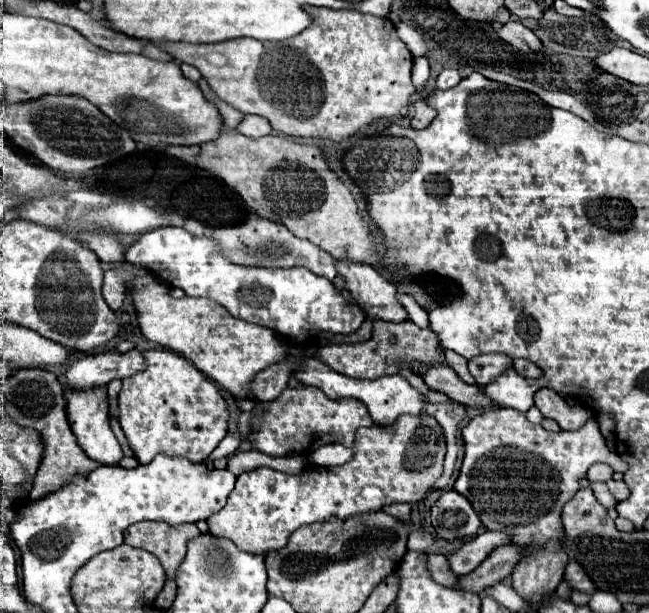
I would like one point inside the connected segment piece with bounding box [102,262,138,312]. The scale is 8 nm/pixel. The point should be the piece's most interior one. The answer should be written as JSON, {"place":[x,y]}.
{"place":[113,288]}

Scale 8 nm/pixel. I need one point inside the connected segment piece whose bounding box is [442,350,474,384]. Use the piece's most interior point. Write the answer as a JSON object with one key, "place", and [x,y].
{"place":[455,361]}

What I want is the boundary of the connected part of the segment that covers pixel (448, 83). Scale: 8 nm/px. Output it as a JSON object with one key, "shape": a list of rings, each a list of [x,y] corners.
{"shape":[[[442,70],[440,76],[438,76],[438,80],[436,80],[436,86],[438,86],[438,88],[452,88],[452,86],[456,86],[460,80],[462,80],[462,78],[460,78],[458,70]]]}

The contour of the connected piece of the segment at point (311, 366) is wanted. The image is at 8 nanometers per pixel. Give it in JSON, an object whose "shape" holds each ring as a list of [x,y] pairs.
{"shape":[[[290,348],[290,354],[304,356],[304,364],[298,366],[298,370],[294,372],[294,378],[298,378],[300,382],[304,382],[308,386],[322,388],[328,398],[360,400],[368,408],[368,414],[370,414],[374,426],[380,426],[380,428],[392,426],[398,420],[398,416],[402,416],[402,414],[412,414],[412,416],[424,414],[426,402],[422,400],[422,394],[414,386],[410,386],[410,382],[400,374],[392,374],[392,376],[384,376],[384,378],[376,378],[376,380],[356,380],[356,378],[346,378],[342,374],[334,374],[332,370],[326,370],[326,366],[322,366],[322,362],[318,362],[314,356],[308,356],[308,350],[300,352],[298,348]]]}

